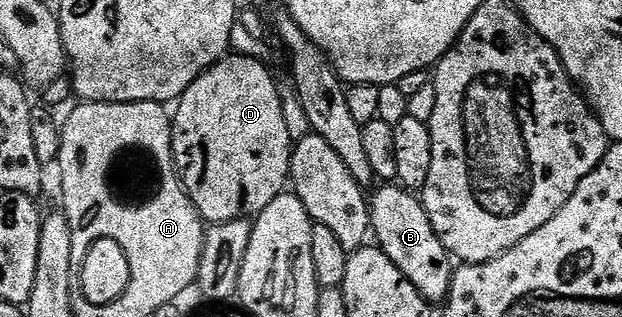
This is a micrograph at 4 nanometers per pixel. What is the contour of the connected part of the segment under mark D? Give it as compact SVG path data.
M228 54L227 58L219 63L215 63L205 73L201 73L197 77L197 81L193 81L193 85L189 85L189 89L185 89L185 93L179 98L177 106L174 108L176 111L173 111L171 127L172 155L175 158L175 169L179 172L179 181L182 183L183 188L187 190L187 196L190 197L193 205L208 224L254 217L265 209L265 205L269 205L269 201L273 201L277 196L284 194L285 188L288 186L291 174L293 140L289 133L289 125L285 125L285 117L283 116L284 96L282 94L279 95L279 87L275 84L275 79L271 76L271 71L266 67L267 65L266 62L250 59L247 55Z

